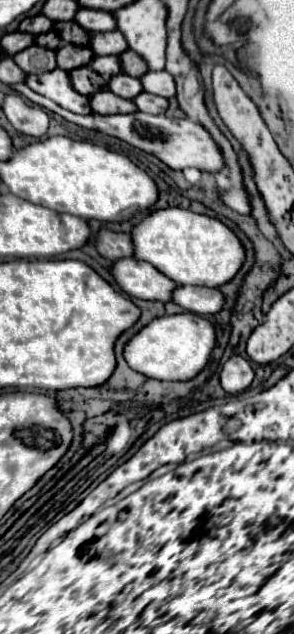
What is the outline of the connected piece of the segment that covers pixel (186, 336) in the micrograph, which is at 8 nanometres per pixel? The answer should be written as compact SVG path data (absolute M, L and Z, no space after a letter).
M196 313L164 315L154 319L136 337L130 339L124 351L124 359L134 371L142 373L144 377L158 381L188 381L194 379L206 367L214 347L216 331L208 319Z

